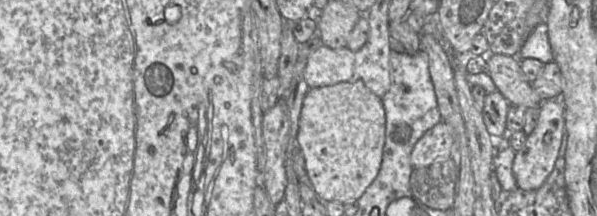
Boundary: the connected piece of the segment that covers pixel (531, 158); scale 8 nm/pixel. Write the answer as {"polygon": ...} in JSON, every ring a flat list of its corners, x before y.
{"polygon":[[551,98,543,101,540,106,537,125,527,136,522,149,516,152,513,162,513,173,518,188,532,191,539,189,545,183,559,157,559,149,565,129,564,106,560,98]]}

